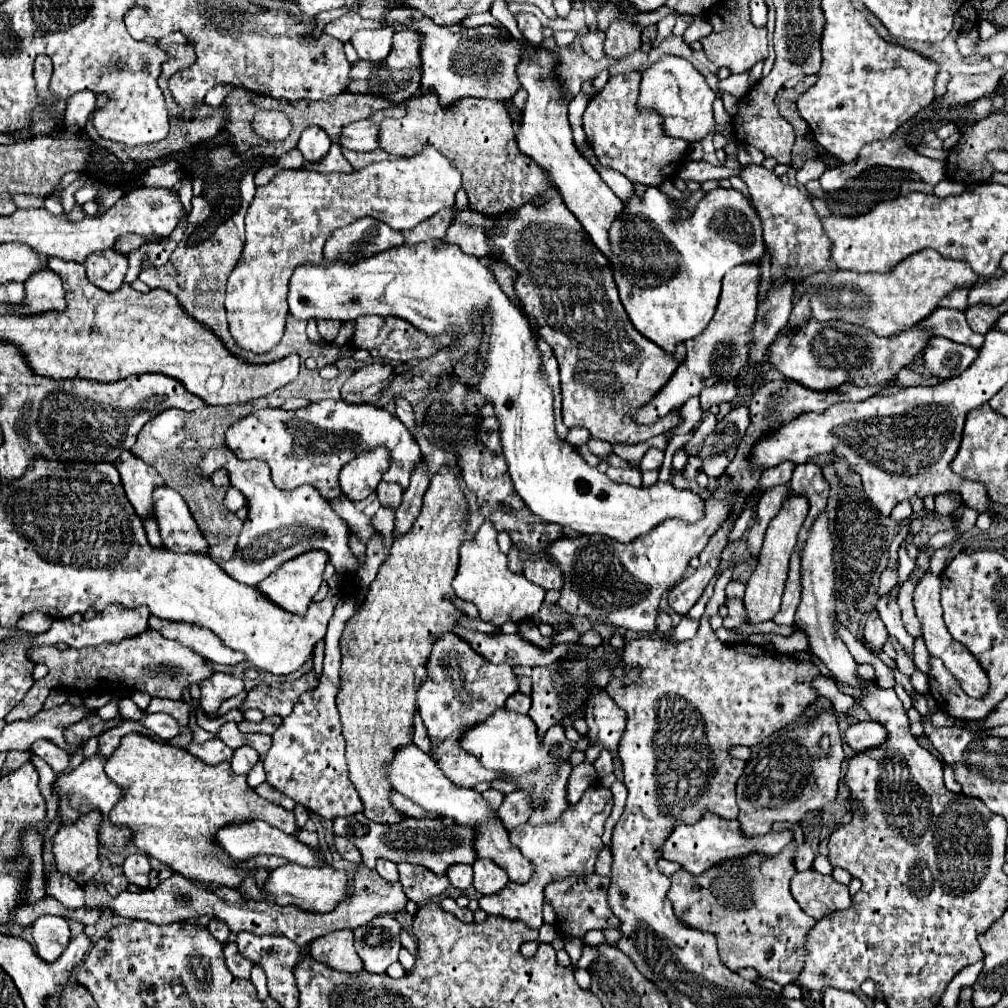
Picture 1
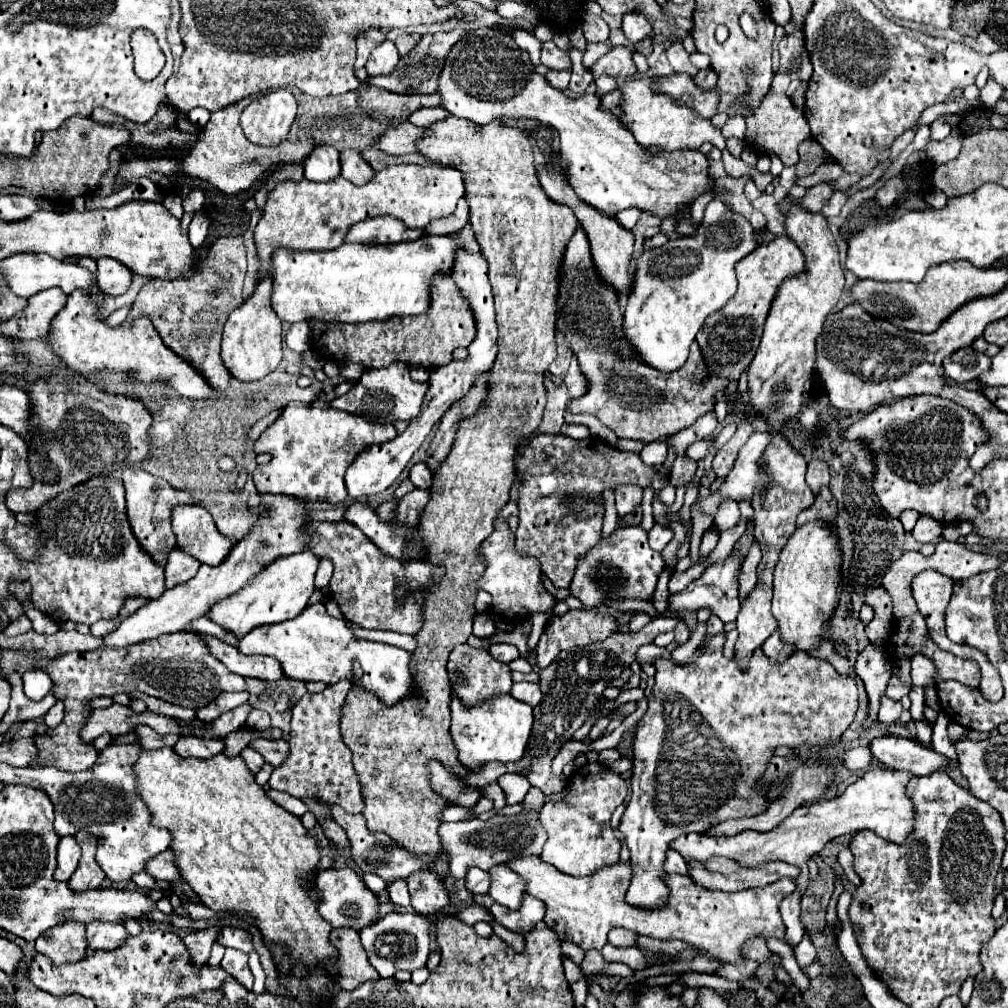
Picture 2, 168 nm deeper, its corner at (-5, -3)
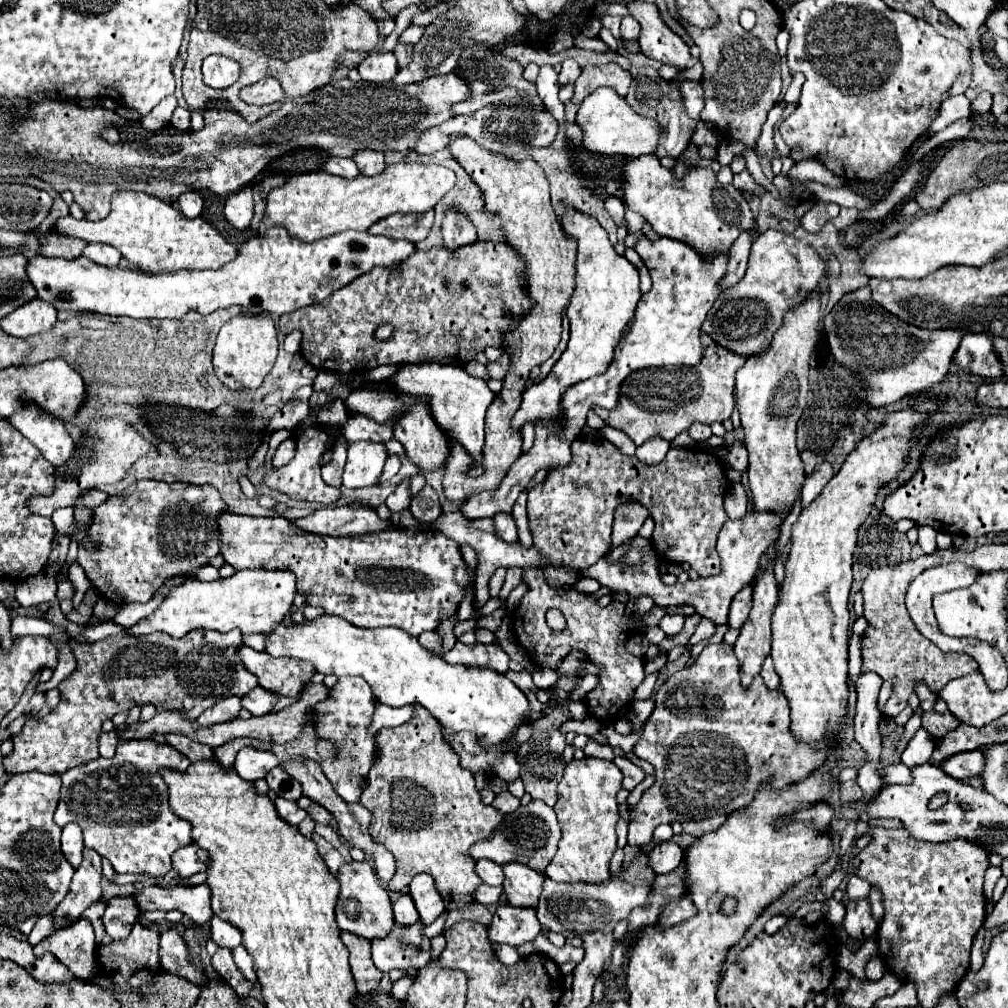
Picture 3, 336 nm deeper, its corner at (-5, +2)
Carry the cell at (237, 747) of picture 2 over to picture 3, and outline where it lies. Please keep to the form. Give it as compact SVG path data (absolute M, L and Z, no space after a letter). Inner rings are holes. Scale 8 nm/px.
M238 739L238 741L230 741L230 745L222 745L222 747L214 749L214 755L218 757L218 761L220 761L220 765L222 765L224 769L230 769L230 767L234 765L234 757L236 757L236 753L238 753L240 749L244 749L244 747L254 747L254 749L260 749L260 751L264 751L264 749L272 749L272 745L270 745L270 743L264 743L264 741Z

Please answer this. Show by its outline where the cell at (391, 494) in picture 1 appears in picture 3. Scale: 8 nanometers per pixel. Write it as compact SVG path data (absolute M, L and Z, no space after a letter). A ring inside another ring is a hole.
M424 485L424 489L418 493L418 497L412 499L410 511L416 519L420 519L424 523L436 521L442 515L442 505L440 505L438 493L430 485Z

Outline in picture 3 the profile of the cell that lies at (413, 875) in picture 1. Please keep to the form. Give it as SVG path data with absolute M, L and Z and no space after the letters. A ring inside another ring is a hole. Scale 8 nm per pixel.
M424 873L414 877L414 881L410 883L410 897L420 913L422 923L426 923L426 925L436 921L446 911L444 901L442 901L440 893L436 891L432 877L428 877Z

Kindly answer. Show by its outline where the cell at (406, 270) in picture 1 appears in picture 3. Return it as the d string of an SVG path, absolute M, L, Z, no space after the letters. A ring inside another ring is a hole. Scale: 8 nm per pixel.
M276 225L266 229L262 235L250 237L242 243L234 261L224 265L218 271L144 271L134 267L104 267L96 265L86 257L78 259L50 259L50 257L34 257L28 265L28 277L38 291L38 297L52 303L56 309L66 311L90 311L98 315L124 315L132 319L180 319L188 311L196 311L200 315L208 315L216 309L228 309L232 305L242 307L250 315L284 315L296 309L308 307L312 303L320 303L330 297L336 289L348 285L362 273L368 273L372 267L394 267L398 261L404 261L414 253L414 245L410 241L396 241L388 237L378 237L370 233L346 231L338 235L330 235L312 243L298 241L290 237L290 233Z

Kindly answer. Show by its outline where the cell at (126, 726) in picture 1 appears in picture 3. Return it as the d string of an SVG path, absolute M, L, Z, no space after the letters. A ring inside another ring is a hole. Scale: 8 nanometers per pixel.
M170 735L166 737L168 743L178 749L182 755L186 755L190 759L190 763L196 763L196 761L216 761L212 749L208 745L198 745L196 741L190 741L188 737L182 737L182 735Z

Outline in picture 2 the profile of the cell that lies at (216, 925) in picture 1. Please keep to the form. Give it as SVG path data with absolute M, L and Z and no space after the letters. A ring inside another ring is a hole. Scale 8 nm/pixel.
M204 928L204 930L192 932L184 938L186 948L190 950L190 956L194 958L196 966L204 966L208 962L210 948L214 942L218 942L218 934L220 934L218 928Z

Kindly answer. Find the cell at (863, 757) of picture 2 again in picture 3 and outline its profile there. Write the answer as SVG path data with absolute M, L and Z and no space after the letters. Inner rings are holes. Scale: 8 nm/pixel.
M708 645L700 653L694 667L684 667L674 673L656 693L656 707L644 725L640 741L632 753L654 765L654 785L644 791L640 803L630 811L628 845L644 847L652 841L654 827L672 821L700 821L714 815L730 815L734 809L748 805L762 781L774 781L776 787L786 787L806 777L822 763L830 743L814 747L798 743L790 733L790 707L782 691L766 689L758 675L750 689L742 689L739 679L739 661L730 645Z

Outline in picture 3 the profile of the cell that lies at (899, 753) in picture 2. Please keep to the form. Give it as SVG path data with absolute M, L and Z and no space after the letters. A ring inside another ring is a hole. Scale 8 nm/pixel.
M958 753L958 757L950 757L950 761L940 765L944 773L950 773L954 779L968 779L978 777L984 771L984 753Z

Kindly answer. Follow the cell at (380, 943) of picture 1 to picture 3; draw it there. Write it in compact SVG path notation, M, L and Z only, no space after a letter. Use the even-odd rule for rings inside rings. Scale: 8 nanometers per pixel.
M396 925L384 941L372 941L372 959L384 973L404 967L422 969L430 961L430 949L430 939L422 935L422 929L398 929Z

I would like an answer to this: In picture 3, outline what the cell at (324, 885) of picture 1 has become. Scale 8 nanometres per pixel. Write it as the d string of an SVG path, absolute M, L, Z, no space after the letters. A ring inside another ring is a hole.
M352 861L344 863L338 869L336 877L340 881L340 897L336 905L336 919L340 929L366 939L384 939L394 927L394 913L392 913L392 901L386 889L380 885L380 879L376 877L374 869L366 861L362 863Z

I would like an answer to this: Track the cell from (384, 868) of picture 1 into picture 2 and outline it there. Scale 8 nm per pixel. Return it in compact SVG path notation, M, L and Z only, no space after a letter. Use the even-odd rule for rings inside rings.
M396 878L388 884L388 894L390 894L392 904L396 904L396 906L408 906L410 904L410 894L408 894L408 888L406 888L406 880L402 880L402 878Z

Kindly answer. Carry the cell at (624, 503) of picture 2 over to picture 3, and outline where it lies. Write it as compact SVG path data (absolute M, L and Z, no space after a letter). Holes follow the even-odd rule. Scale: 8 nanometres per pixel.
M622 503L614 513L614 529L612 529L612 549L630 541L638 535L642 523L646 521L648 511L638 503Z

